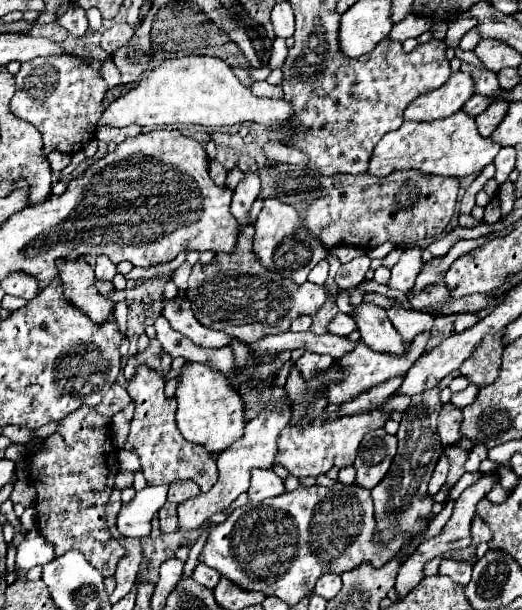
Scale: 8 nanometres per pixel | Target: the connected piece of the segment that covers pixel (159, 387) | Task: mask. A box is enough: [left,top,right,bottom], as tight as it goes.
[127,367,217,491]

